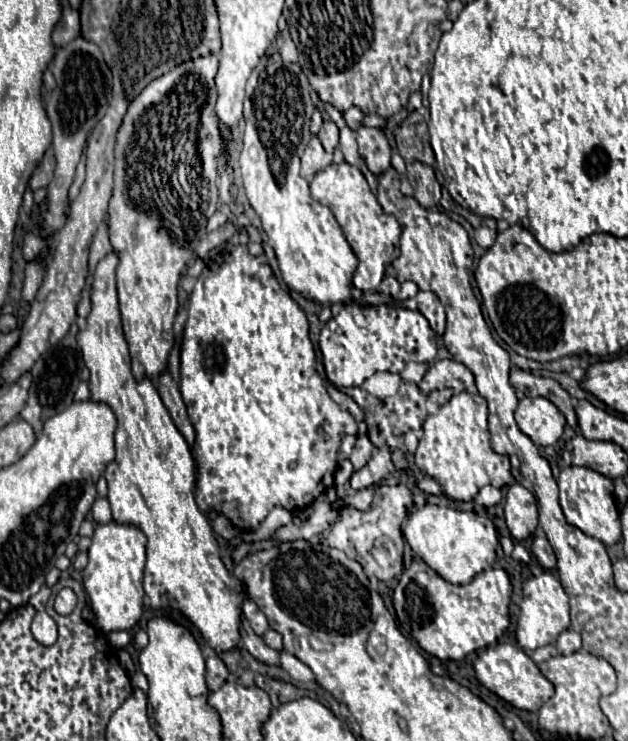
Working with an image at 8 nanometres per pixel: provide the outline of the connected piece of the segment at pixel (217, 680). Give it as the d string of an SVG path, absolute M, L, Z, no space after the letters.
M220 657L206 659L206 685L210 691L218 691L230 679L230 671Z

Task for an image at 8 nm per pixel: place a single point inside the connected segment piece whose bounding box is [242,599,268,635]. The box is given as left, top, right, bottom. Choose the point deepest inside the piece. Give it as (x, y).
(256, 618)

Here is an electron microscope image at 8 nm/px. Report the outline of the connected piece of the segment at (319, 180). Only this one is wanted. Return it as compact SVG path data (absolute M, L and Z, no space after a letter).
M328 165L326 169L314 175L314 179L310 181L310 191L318 203L330 207L346 235L346 241L350 243L352 251L360 261L360 267L354 275L354 287L362 291L376 289L386 273L386 267L400 253L400 225L396 217L382 211L380 203L376 201L376 195L370 191L362 171L356 165Z

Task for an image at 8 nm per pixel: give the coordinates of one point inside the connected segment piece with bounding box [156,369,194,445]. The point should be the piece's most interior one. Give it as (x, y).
(168, 388)

